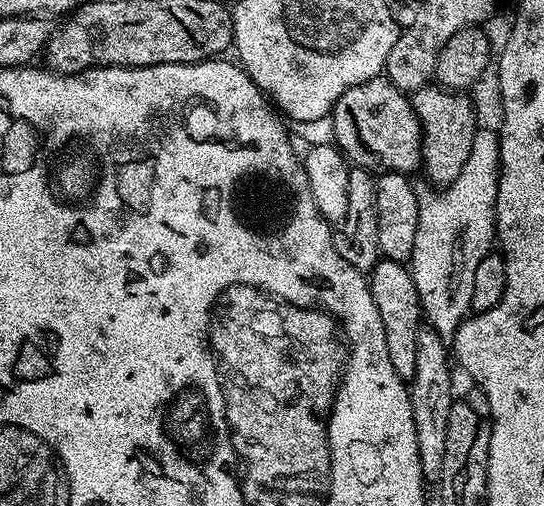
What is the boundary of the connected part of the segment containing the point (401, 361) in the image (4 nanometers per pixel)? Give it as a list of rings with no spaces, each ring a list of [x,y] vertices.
[[[380,258],[369,273],[373,305],[381,313],[381,325],[385,325],[385,345],[389,348],[389,361],[397,369],[397,377],[409,381],[417,369],[417,333],[423,319],[423,306],[419,303],[417,285],[413,285],[410,270],[392,259]]]

